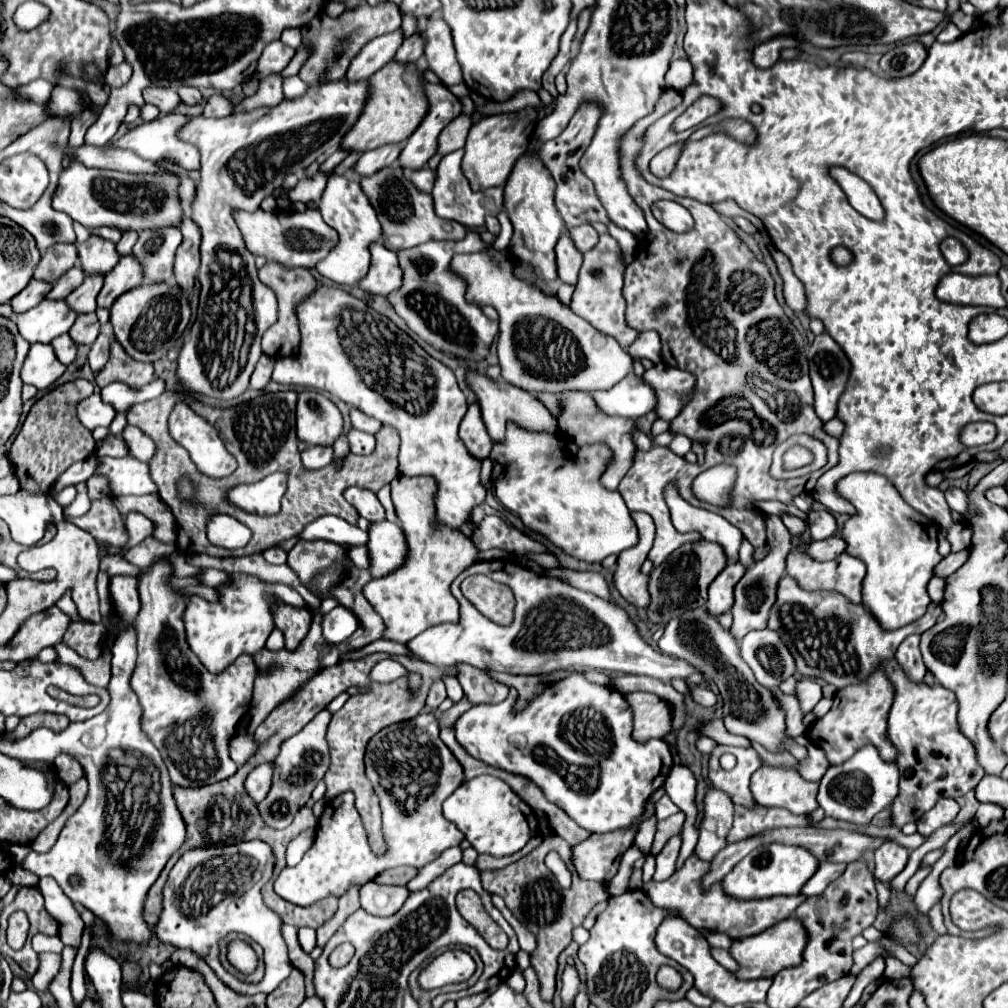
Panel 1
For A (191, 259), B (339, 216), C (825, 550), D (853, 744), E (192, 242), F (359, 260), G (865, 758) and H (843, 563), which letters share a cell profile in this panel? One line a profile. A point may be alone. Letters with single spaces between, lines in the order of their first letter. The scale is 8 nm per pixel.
A E
B F
C
D
G
H

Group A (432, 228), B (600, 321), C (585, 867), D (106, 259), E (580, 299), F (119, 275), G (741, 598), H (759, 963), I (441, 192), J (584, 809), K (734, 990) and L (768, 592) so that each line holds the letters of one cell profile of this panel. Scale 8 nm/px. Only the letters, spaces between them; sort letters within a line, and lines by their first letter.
A
B E
C
D
F
G L
H
I
J
K

